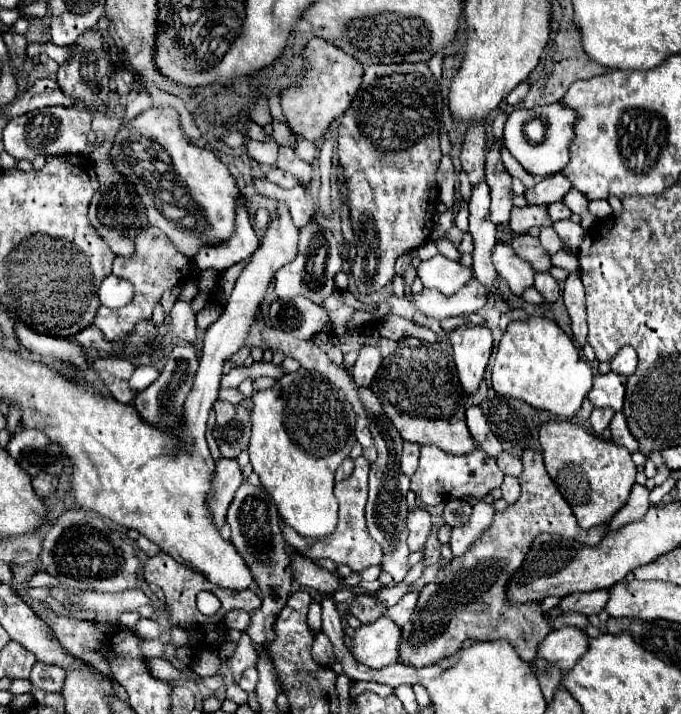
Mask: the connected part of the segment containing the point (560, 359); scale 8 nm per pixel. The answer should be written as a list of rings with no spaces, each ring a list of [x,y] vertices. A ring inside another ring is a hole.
[[[531,315],[527,321],[511,321],[493,361],[493,389],[497,393],[567,419],[579,411],[591,391],[591,377],[591,365],[579,355],[573,341],[555,321],[543,315]]]

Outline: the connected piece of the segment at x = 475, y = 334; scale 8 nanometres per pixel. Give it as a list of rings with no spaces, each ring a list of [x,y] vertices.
[[[461,325],[449,333],[449,341],[453,347],[453,359],[459,371],[461,385],[465,393],[475,393],[483,379],[491,347],[493,335],[485,325]]]

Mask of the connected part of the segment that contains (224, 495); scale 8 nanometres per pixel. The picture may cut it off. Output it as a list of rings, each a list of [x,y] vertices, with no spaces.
[[[219,459],[213,473],[213,489],[207,495],[207,505],[213,517],[213,525],[221,529],[225,525],[227,507],[231,505],[243,477],[239,471],[239,463],[235,459]]]

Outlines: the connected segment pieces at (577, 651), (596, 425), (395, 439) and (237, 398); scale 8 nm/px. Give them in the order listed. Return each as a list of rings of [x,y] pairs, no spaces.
[[[567,625],[559,631],[551,631],[545,641],[539,645],[539,657],[533,663],[533,669],[539,671],[547,665],[555,665],[561,669],[571,669],[577,659],[587,651],[589,637],[583,629]]]
[[[595,409],[595,411],[591,413],[591,419],[589,419],[589,421],[591,421],[591,429],[593,429],[597,435],[601,435],[601,433],[609,427],[613,415],[615,415],[613,409]]]
[[[359,387],[359,401],[363,403],[367,415],[369,415],[369,429],[377,447],[377,461],[371,467],[369,473],[369,501],[367,501],[367,527],[371,537],[383,547],[385,551],[385,559],[383,559],[383,571],[391,573],[395,583],[403,581],[407,571],[411,569],[411,565],[407,563],[409,559],[409,547],[407,547],[407,503],[405,503],[405,495],[409,491],[409,477],[399,469],[399,453],[403,447],[403,439],[399,437],[399,431],[395,429],[395,425],[391,425],[391,421],[387,421],[383,417],[383,407],[379,397],[375,397],[375,393],[369,387]]]
[[[219,389],[219,399],[229,401],[229,403],[241,403],[245,399],[251,399],[251,397],[245,397],[239,389]]]

